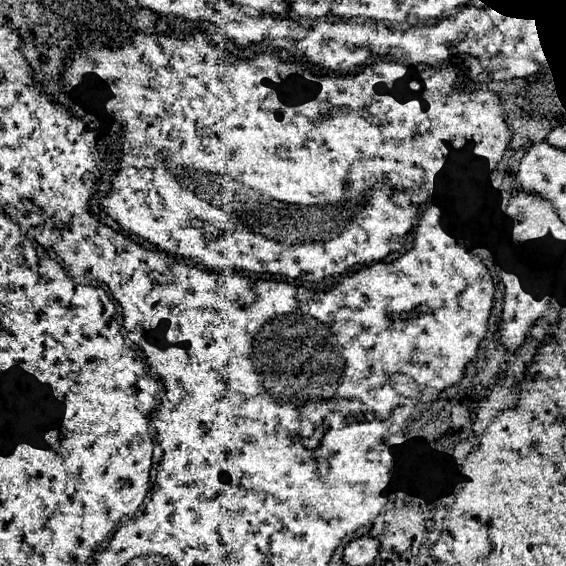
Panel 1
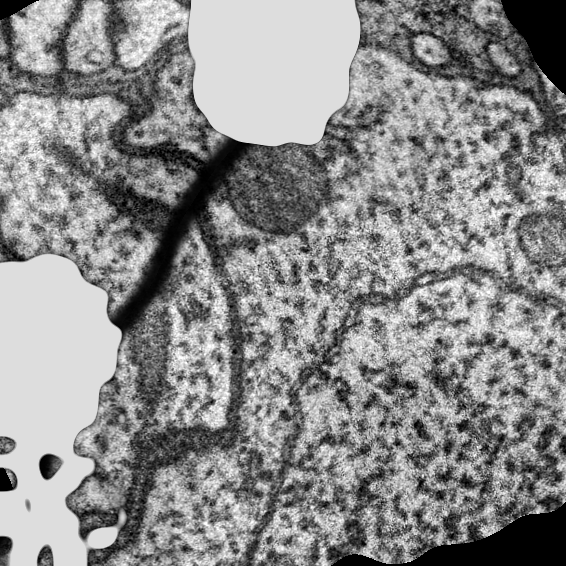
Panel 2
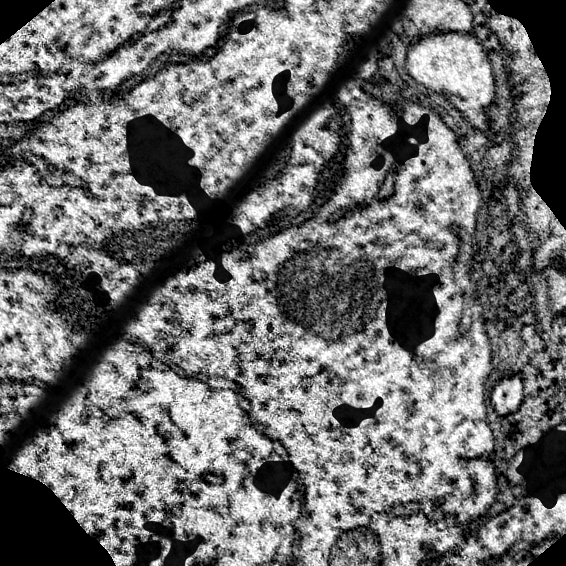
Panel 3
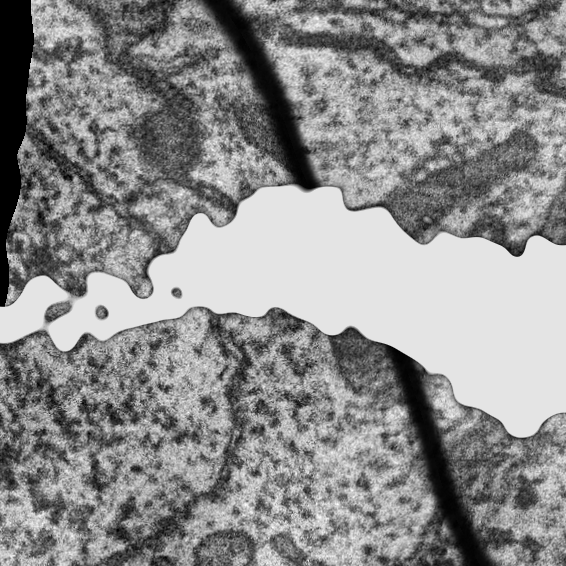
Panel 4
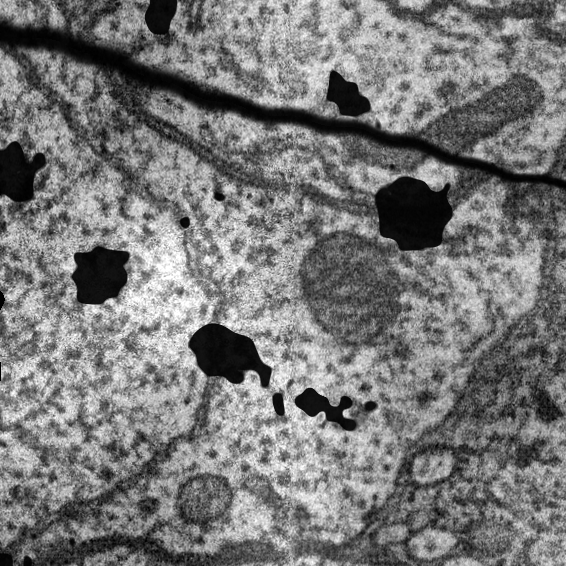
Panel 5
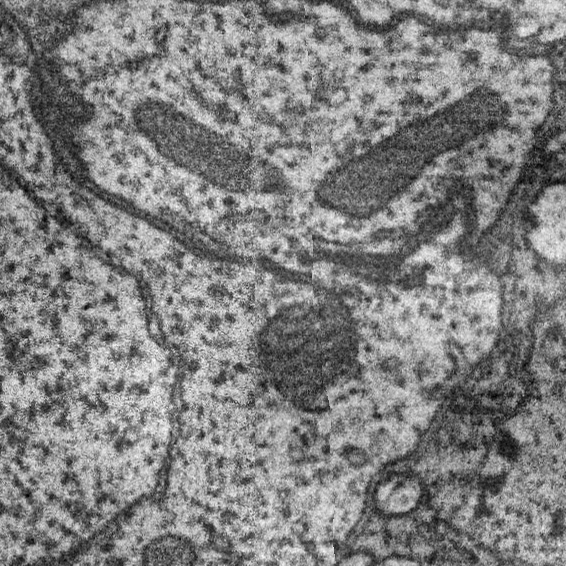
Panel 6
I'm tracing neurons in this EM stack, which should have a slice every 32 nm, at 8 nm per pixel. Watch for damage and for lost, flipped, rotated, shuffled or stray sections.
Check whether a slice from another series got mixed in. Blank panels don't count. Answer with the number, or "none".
none

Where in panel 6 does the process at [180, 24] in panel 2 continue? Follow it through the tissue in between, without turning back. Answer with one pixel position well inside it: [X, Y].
[563, 228]

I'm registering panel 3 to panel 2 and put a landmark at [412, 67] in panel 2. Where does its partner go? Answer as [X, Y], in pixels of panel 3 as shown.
[484, 388]

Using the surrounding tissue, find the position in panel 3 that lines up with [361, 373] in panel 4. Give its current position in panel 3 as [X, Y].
[330, 329]

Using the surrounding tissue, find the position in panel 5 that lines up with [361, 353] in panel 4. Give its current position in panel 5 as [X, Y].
[331, 291]

